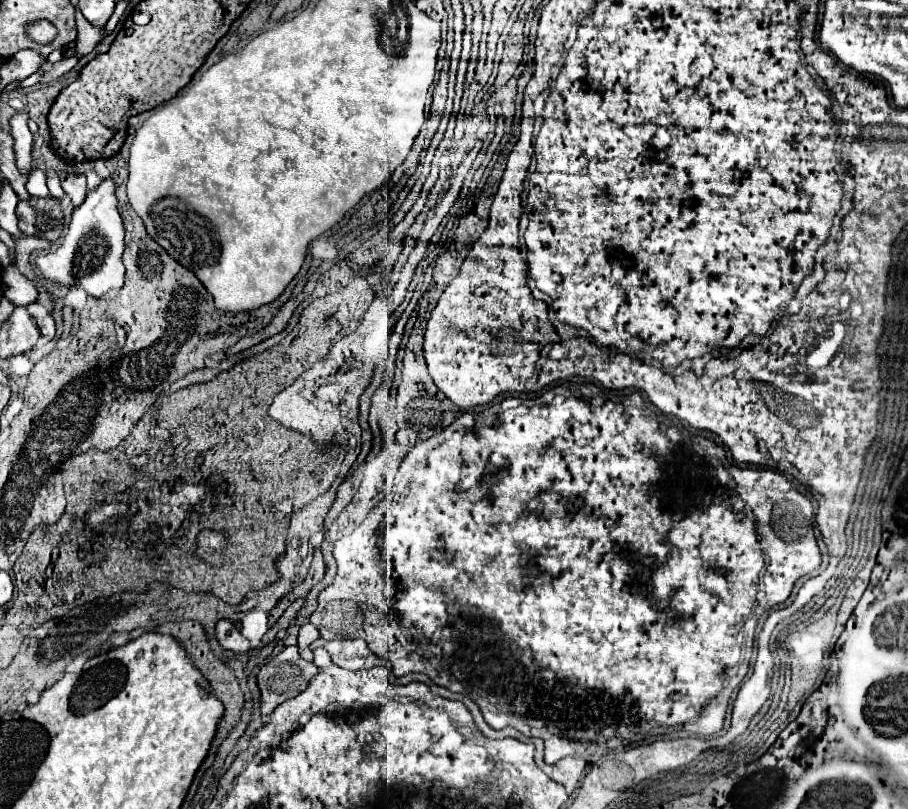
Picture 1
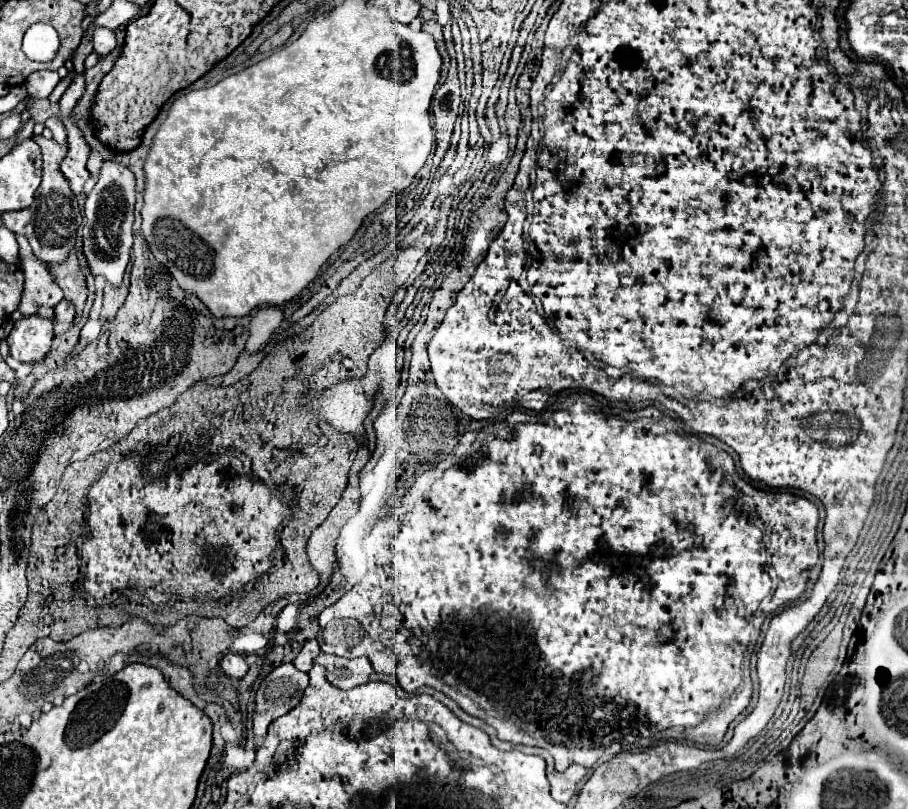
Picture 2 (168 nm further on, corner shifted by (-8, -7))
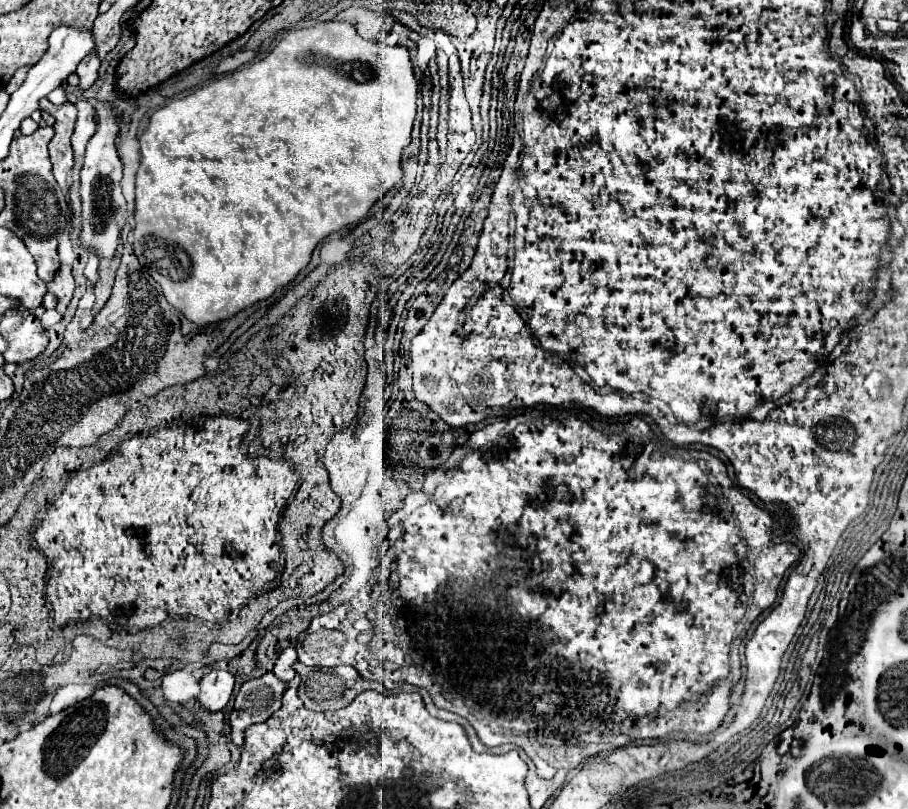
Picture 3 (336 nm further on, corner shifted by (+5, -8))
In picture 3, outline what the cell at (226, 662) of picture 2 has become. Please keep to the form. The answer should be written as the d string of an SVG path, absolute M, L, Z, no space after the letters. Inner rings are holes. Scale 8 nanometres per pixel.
M209 669L201 677L201 693L199 703L205 705L209 711L221 711L229 703L229 697L233 693L235 675L223 669Z

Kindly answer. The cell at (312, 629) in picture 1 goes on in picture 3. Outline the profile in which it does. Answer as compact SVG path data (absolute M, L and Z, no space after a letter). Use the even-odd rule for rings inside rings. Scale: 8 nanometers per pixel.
M295 647L285 649L285 651L279 655L279 659L277 659L275 667L273 667L273 673L275 673L279 679L283 679L283 681L291 681L293 675L295 675L295 669L293 669L293 663L295 663L295 661L297 661L297 651L295 651Z

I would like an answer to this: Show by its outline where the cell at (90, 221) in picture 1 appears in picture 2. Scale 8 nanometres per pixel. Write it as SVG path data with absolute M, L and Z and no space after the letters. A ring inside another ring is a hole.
M106 160L100 168L98 182L86 198L84 214L84 256L94 276L104 276L114 286L122 284L124 270L130 262L132 252L132 224L134 224L134 204L136 204L136 178L134 174L114 160Z

